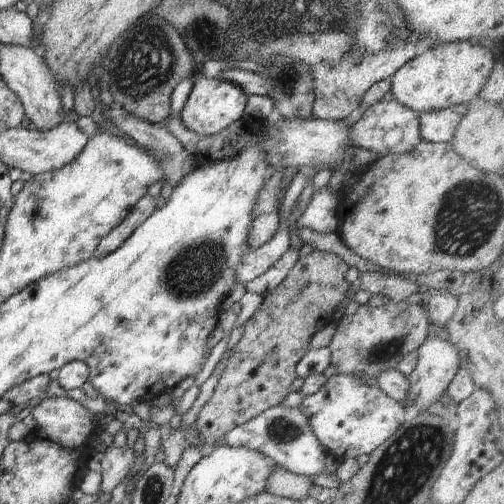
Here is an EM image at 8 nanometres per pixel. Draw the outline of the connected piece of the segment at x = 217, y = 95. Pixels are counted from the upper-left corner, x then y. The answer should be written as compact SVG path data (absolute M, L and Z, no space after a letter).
M204 74L199 75L194 81L194 88L186 100L183 110L178 117L188 130L199 134L201 137L218 134L233 122L244 116L244 107L248 100L248 95L242 87L220 80L217 76L207 78Z

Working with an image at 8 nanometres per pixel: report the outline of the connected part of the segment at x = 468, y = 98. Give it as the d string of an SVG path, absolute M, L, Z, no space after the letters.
M456 41L423 48L421 53L407 62L392 76L391 91L400 104L414 110L419 115L430 110L440 110L448 106L470 104L479 96L482 87L494 72L496 58L488 46L475 41Z

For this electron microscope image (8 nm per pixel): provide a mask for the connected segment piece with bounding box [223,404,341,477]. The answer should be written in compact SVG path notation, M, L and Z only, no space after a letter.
M280 404L268 408L248 422L232 428L223 438L231 447L244 446L250 450L258 450L287 471L308 477L333 474L341 461L322 446L301 407L288 408Z

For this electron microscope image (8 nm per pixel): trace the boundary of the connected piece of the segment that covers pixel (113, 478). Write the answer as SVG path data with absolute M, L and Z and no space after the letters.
M112 443L103 453L101 492L112 494L112 490L130 474L130 469L134 466L134 451L128 445L120 448Z

